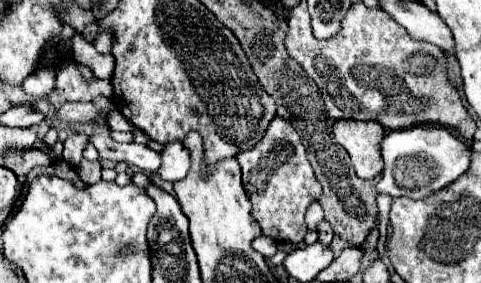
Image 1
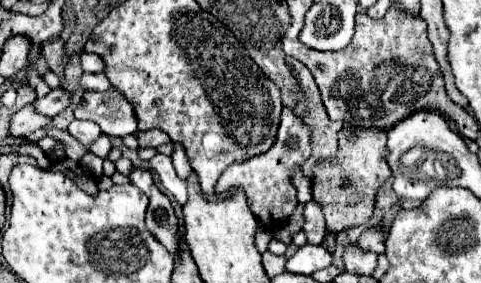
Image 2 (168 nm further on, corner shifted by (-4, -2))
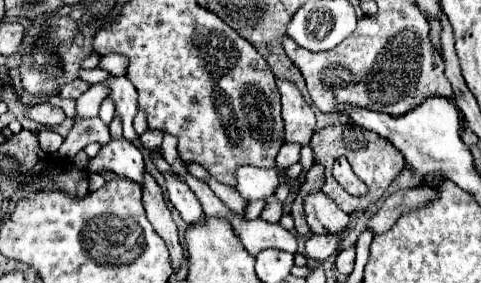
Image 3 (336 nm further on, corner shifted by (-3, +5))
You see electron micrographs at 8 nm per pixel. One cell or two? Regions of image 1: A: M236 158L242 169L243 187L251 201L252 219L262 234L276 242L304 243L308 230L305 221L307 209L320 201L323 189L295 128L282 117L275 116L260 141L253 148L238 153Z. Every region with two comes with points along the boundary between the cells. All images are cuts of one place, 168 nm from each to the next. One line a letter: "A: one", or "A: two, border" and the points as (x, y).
A: one

